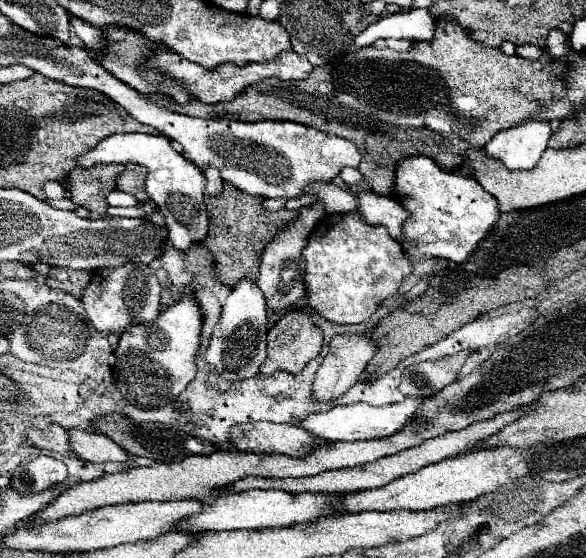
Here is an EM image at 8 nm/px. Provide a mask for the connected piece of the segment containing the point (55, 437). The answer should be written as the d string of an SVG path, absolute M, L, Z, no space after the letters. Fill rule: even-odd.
M51 424L47 430L27 430L27 444L57 452L65 458L75 458L75 452L69 446L69 434L59 424Z

